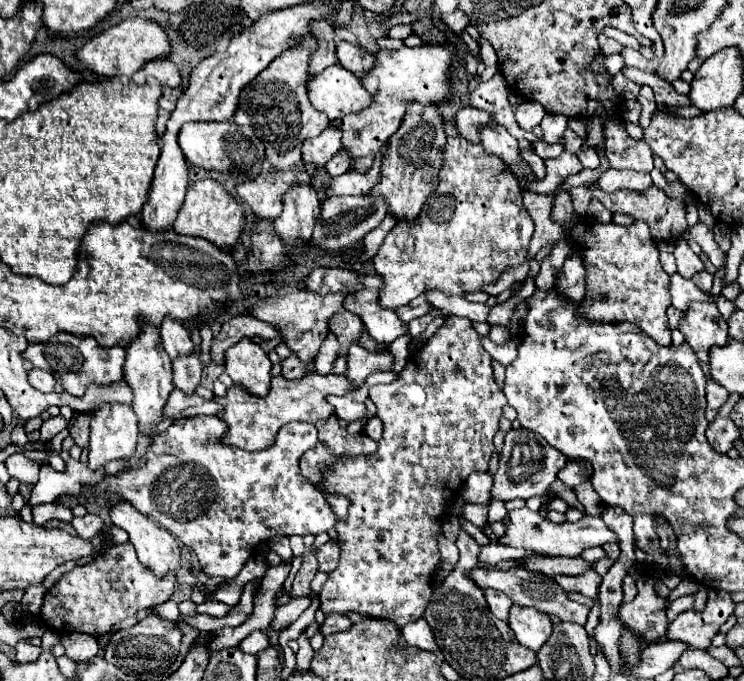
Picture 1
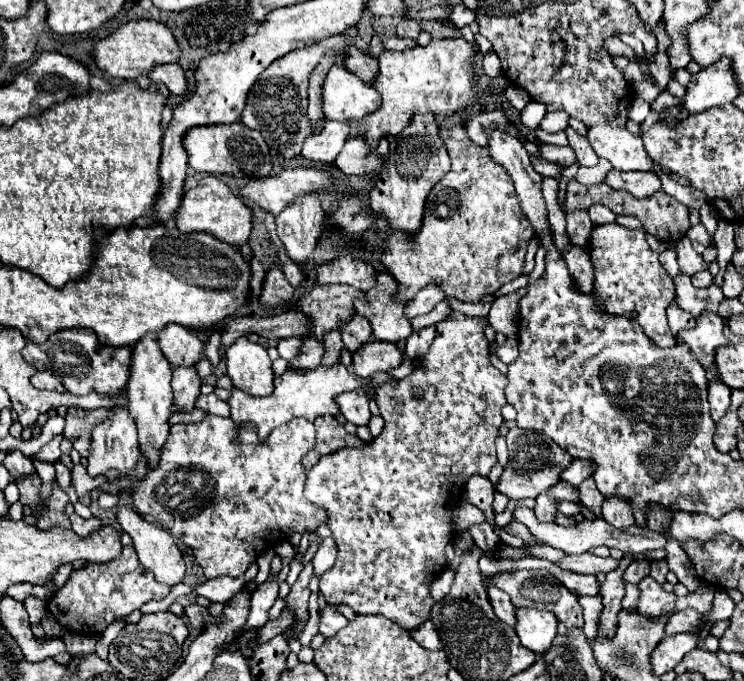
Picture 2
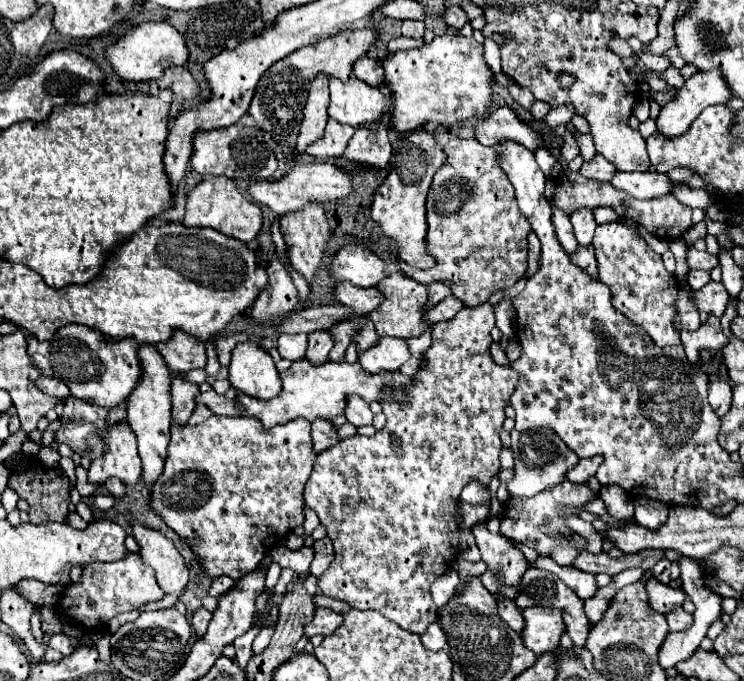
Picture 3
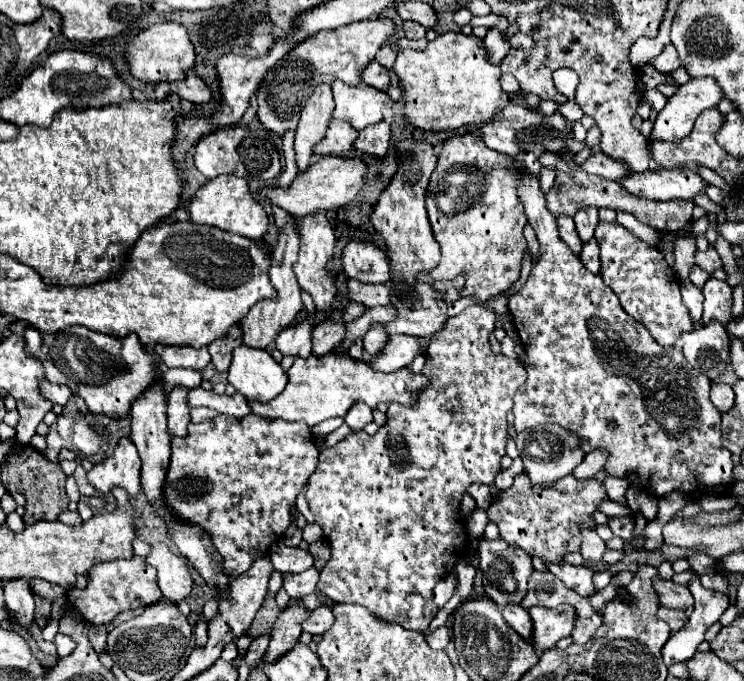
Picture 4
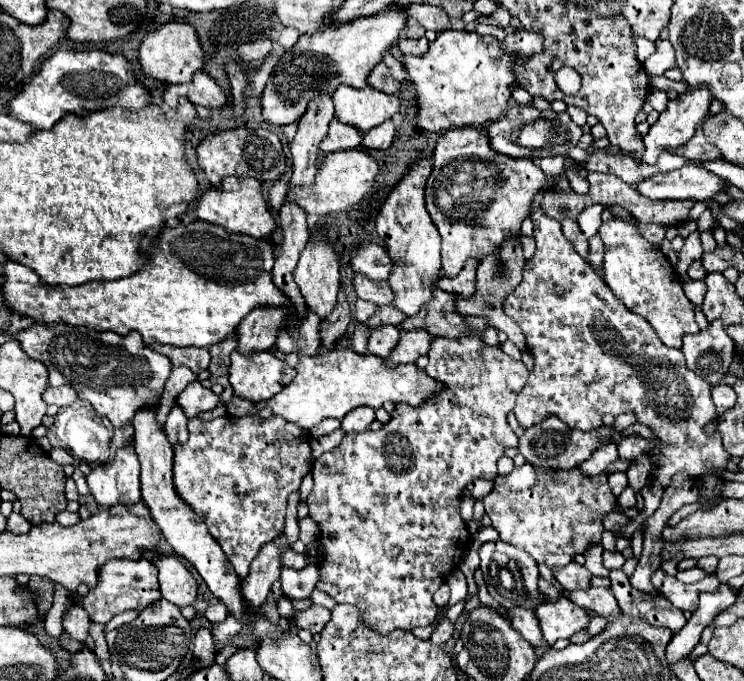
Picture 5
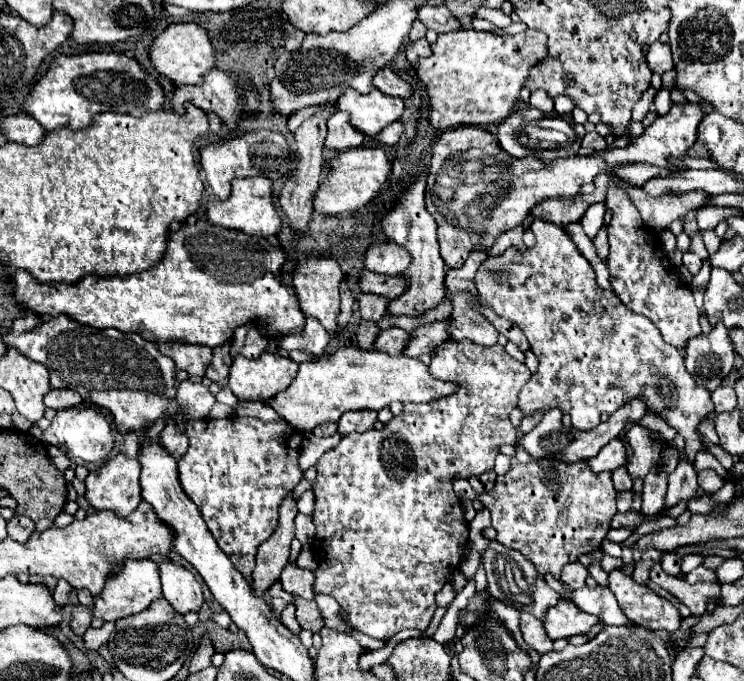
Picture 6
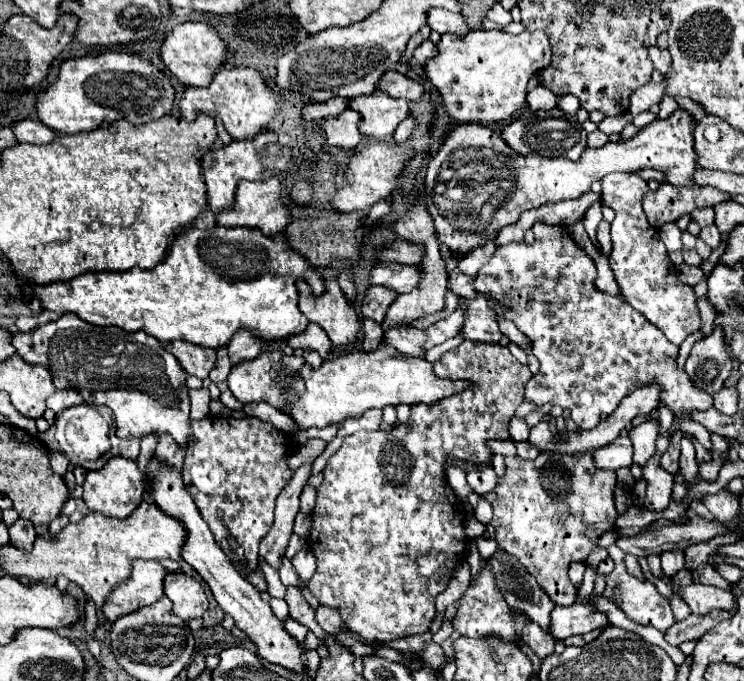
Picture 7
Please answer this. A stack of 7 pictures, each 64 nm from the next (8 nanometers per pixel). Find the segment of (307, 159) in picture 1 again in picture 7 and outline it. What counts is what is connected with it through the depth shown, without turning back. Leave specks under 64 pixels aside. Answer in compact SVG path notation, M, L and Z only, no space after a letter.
M346 108L338 116L328 116L324 120L328 146L354 150L362 140L362 134L360 134L358 126L360 126L360 112L356 112L352 108Z

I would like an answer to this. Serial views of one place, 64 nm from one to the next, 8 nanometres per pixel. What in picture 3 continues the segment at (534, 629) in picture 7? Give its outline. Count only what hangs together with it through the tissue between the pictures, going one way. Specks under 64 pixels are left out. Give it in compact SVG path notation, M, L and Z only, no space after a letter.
M500 600L498 602L498 616L514 630L514 632L522 632L524 630L524 618L520 616L520 608L512 602L512 600Z

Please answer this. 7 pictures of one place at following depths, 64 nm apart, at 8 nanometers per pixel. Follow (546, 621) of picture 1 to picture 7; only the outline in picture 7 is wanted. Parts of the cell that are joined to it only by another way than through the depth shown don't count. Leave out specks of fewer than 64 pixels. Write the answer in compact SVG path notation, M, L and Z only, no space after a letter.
M572 604L572 606L556 606L552 610L552 636L568 638L574 634L588 634L592 630L602 630L610 626L608 616L596 610L592 604Z

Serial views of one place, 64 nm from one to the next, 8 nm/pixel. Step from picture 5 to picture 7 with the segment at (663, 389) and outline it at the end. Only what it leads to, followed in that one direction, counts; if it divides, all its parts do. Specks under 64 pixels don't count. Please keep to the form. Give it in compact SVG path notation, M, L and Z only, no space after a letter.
M534 224L534 244L510 242L500 246L490 262L480 268L474 288L486 298L502 302L508 310L498 310L500 316L512 320L520 332L524 332L532 342L532 354L540 362L540 374L532 376L526 384L526 400L536 406L560 404L562 408L572 410L572 420L582 428L594 428L602 416L608 416L616 410L620 400L632 394L638 386L648 382L658 382L662 390L662 402L670 406L674 414L688 414L690 410L708 410L712 408L712 396L702 390L696 390L690 382L690 376L684 370L678 370L676 356L678 346L672 344L660 328L644 320L624 300L616 300L608 292L600 292L594 286L596 264L586 254L582 246L574 242L568 228Z

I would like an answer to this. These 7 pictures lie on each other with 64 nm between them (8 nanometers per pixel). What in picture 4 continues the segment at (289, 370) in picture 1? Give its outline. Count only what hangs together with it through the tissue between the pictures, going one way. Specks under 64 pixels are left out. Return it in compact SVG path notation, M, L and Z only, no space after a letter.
M324 320L324 322L314 326L314 332L312 332L314 348L312 348L312 352L316 356L328 354L344 340L344 336L346 336L346 324Z

